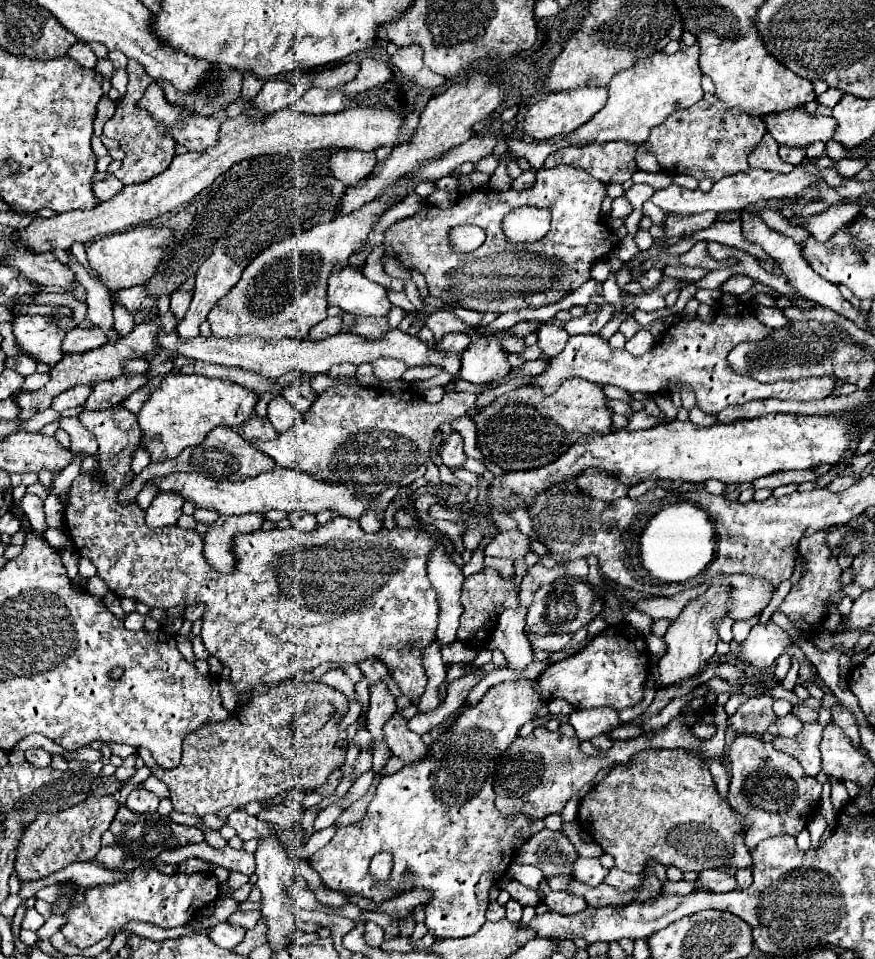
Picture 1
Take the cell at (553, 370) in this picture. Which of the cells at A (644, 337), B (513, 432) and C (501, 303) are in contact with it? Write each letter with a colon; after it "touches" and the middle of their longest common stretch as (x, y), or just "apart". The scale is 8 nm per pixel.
A: touches (636, 355)
B: touches (562, 381)
C: apart

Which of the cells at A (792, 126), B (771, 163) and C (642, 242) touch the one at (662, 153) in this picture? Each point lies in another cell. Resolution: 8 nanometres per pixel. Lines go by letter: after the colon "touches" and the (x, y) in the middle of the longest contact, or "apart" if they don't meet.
A: touches (764, 124)
B: touches (754, 150)
C: apart

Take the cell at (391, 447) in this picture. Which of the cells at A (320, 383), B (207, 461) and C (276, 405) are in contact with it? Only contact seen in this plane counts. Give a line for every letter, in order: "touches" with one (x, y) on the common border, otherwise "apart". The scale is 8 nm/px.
A: touches (329, 386)
B: touches (264, 454)
C: touches (291, 426)

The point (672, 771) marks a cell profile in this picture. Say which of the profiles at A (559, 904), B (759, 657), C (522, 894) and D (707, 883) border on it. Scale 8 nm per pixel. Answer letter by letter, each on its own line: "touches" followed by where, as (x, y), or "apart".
A: apart
B: apart
C: apart
D: touches (711, 868)

